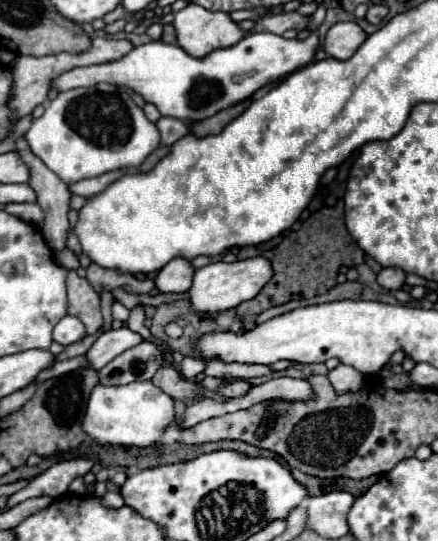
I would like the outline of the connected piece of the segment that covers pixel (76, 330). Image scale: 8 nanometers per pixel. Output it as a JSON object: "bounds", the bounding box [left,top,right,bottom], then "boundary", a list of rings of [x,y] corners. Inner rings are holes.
{"bounds":[52,315,86,345],"boundary":[[[66,315],[58,321],[58,325],[54,327],[54,333],[52,333],[52,339],[58,341],[60,345],[72,345],[72,343],[78,343],[80,339],[84,339],[86,333],[84,333],[84,323],[78,319],[78,317],[72,317],[72,315]]]}

